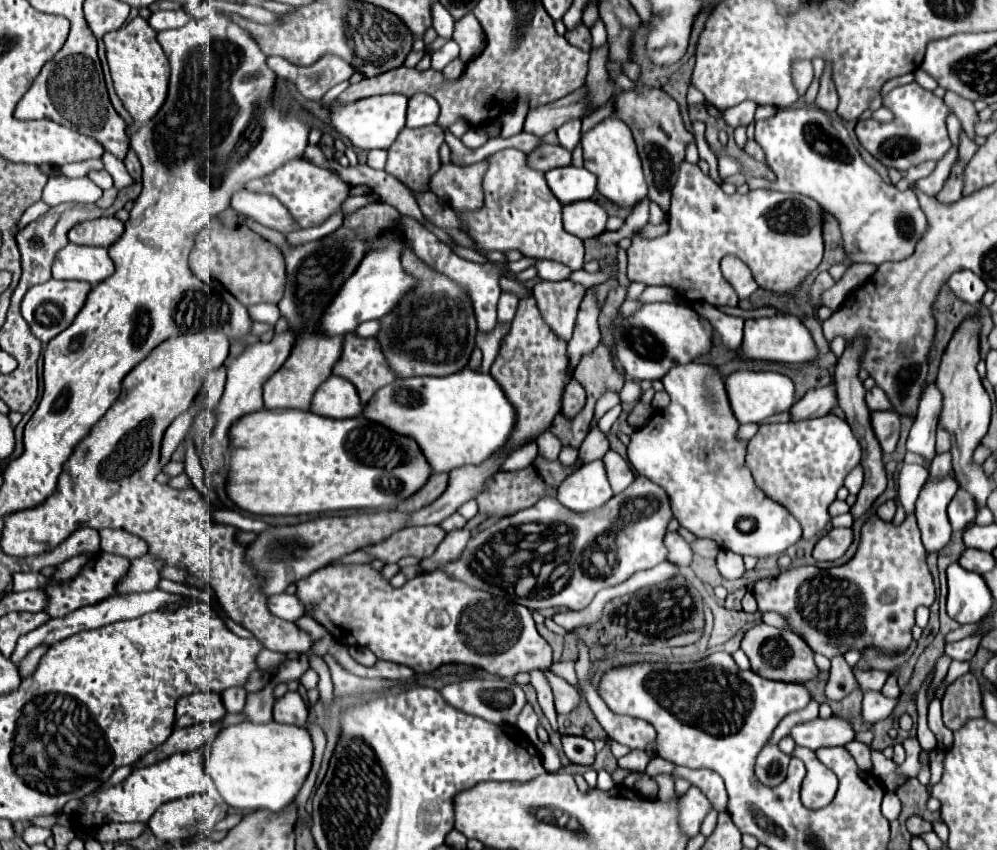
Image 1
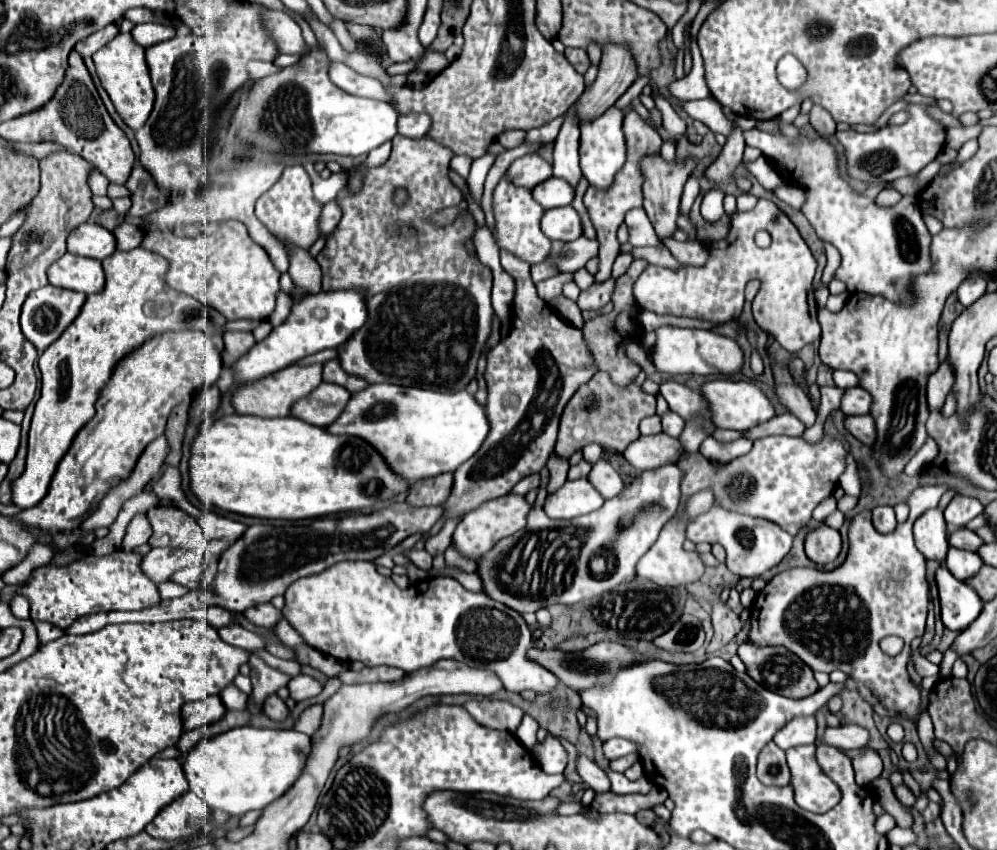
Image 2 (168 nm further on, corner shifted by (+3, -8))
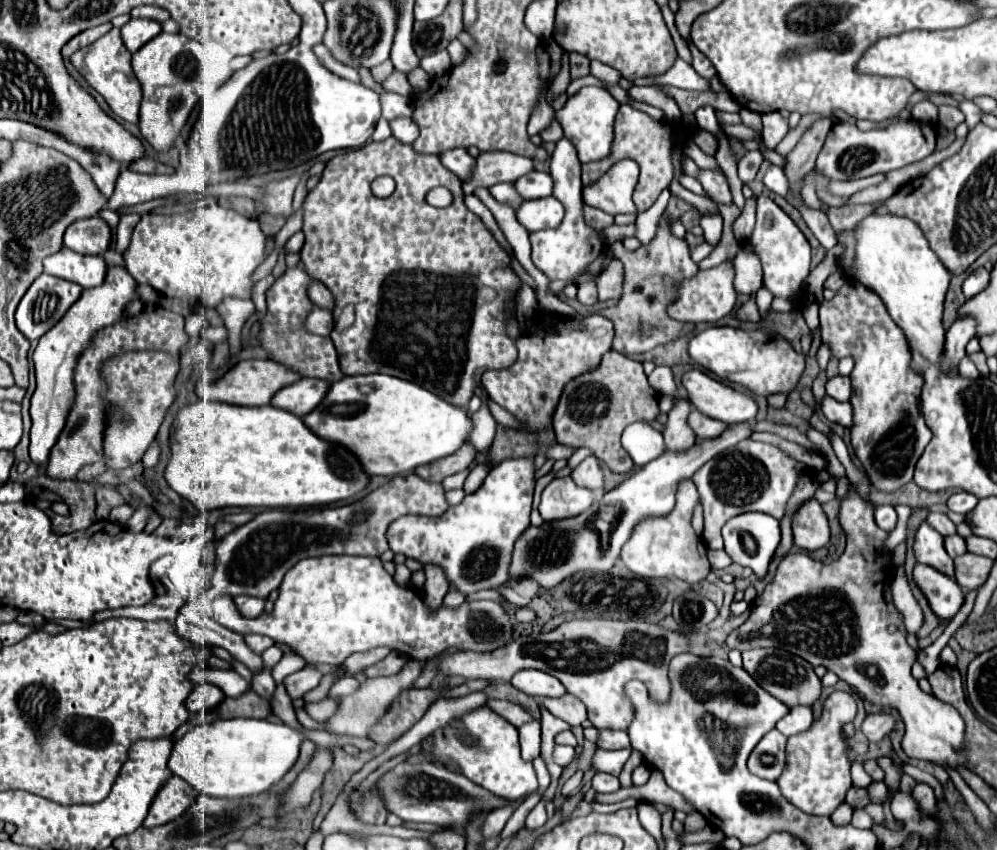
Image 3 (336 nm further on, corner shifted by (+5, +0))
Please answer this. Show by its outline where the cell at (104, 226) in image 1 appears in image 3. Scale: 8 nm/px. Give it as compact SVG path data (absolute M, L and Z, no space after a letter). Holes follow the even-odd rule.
M99 216L81 218L65 230L63 244L79 254L103 254L111 244L111 228Z

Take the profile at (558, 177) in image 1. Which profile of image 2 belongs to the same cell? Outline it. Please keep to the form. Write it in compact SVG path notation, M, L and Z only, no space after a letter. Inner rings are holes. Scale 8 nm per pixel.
M547 178L545 182L537 184L531 190L535 202L539 202L545 210L549 208L559 208L559 206L569 206L573 202L575 190L561 178Z

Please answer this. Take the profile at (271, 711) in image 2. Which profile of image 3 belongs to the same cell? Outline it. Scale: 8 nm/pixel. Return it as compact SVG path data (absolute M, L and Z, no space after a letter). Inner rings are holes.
M265 668L257 674L253 674L253 692L259 694L261 698L265 700L271 700L273 698L273 692L275 692L275 680L271 678L271 672Z

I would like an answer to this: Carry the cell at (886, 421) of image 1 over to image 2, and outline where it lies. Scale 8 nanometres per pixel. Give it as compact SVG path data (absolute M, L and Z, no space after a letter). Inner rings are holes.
M865 414L865 416L845 416L845 428L859 442L873 446L873 442L875 442L875 422L869 414Z

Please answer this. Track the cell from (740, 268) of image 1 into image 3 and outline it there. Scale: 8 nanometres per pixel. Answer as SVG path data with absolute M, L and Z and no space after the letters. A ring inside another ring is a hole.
M741 250L737 254L737 258L733 260L735 264L735 290L739 294L755 294L761 286L763 286L763 270L761 270L761 262L755 254Z

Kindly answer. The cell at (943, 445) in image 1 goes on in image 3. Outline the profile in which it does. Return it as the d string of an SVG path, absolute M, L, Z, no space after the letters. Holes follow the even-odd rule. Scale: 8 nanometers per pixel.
M967 356L961 360L958 369L960 376L964 378L976 380L980 376L976 366Z

